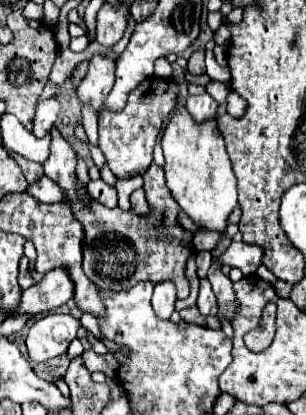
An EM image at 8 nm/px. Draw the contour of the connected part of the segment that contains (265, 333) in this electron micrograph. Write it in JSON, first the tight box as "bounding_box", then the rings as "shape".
{"bounding_box":[245,303,277,352],"shape":[[[274,303],[267,304],[267,308],[263,310],[263,318],[261,318],[263,330],[253,330],[245,336],[245,344],[249,346],[249,350],[263,352],[269,348],[269,344],[273,342],[276,333],[276,310],[277,307]]]}

